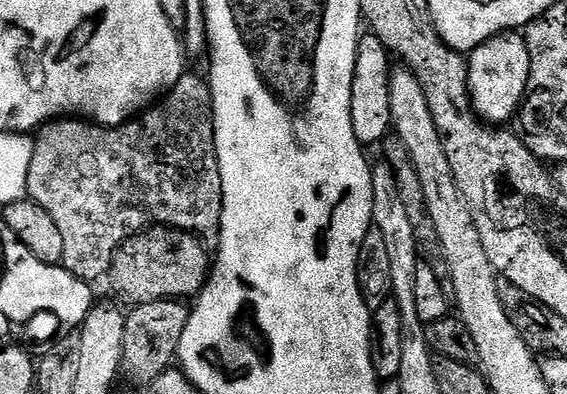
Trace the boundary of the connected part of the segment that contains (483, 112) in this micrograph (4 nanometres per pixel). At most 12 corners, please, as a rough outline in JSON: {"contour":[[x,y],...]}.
{"contour":[[526,36],[471,50],[468,87],[487,123],[512,120],[527,95]]}

